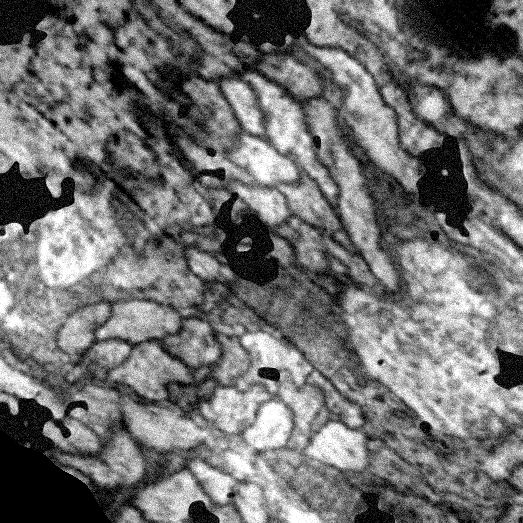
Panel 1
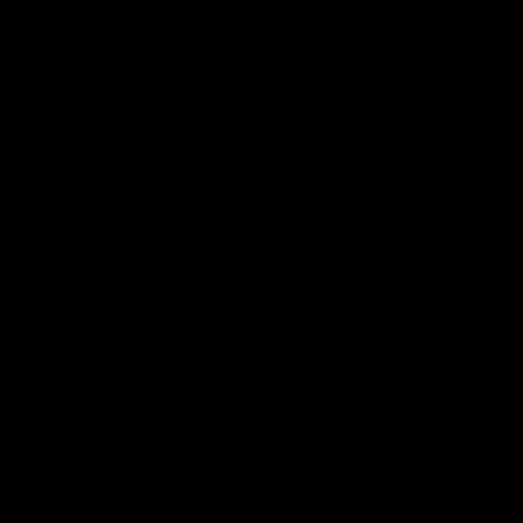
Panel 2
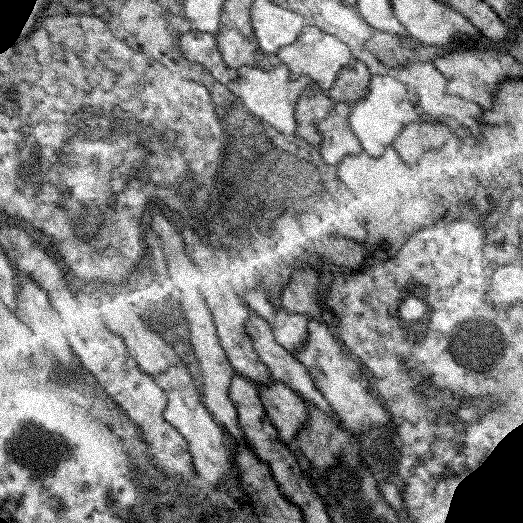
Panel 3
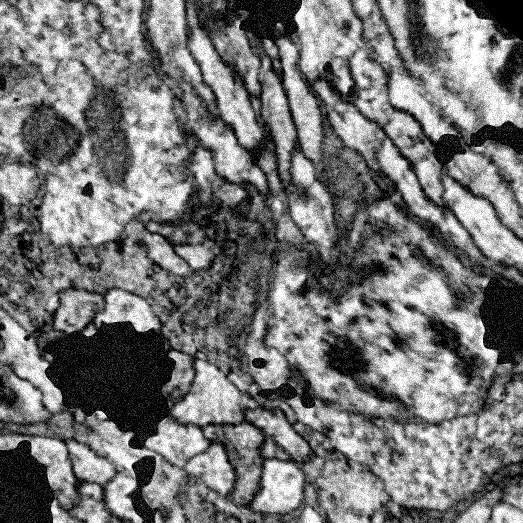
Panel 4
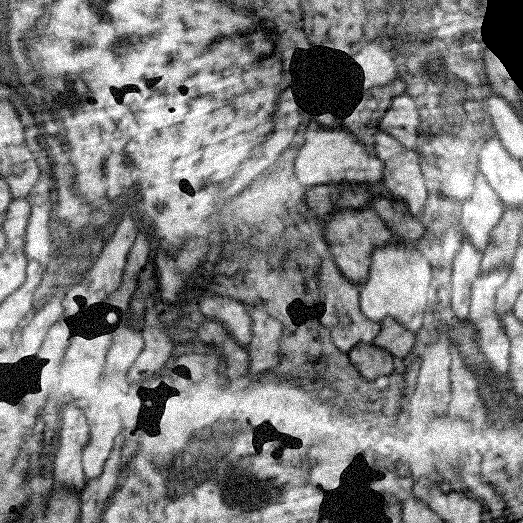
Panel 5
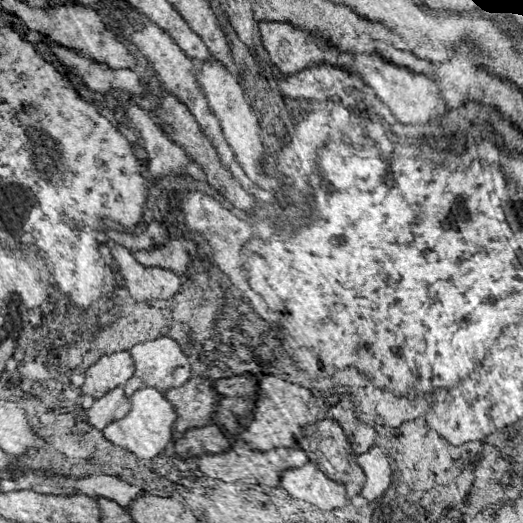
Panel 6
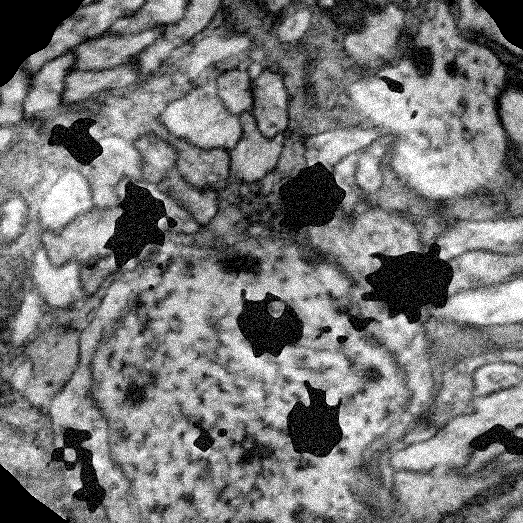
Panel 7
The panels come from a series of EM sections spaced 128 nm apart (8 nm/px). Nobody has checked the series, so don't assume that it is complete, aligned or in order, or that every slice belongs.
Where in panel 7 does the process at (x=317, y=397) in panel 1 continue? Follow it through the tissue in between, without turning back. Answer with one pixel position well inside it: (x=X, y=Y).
(x=99, y=231)

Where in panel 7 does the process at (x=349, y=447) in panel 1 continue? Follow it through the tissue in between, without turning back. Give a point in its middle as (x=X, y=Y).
(x=64, y=285)

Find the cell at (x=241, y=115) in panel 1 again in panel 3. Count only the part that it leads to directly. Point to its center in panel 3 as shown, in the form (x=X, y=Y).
(x=288, y=411)

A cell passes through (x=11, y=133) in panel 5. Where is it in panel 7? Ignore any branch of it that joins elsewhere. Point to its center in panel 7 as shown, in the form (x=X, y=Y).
(x=501, y=411)

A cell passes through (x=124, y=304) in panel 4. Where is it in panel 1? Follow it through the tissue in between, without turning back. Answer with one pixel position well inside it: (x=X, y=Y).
(x=135, y=320)

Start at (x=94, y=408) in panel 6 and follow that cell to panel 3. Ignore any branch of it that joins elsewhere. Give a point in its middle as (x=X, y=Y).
(x=415, y=138)

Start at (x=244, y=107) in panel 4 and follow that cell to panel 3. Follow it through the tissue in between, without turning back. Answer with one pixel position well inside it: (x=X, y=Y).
(x=283, y=366)

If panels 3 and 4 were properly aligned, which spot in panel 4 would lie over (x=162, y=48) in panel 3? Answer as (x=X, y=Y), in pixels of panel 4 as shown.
(x=327, y=451)

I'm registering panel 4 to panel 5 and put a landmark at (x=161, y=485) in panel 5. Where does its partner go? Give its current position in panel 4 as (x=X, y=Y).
(x=111, y=60)

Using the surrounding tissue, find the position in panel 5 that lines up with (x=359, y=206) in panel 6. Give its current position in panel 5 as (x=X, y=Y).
(x=104, y=185)

